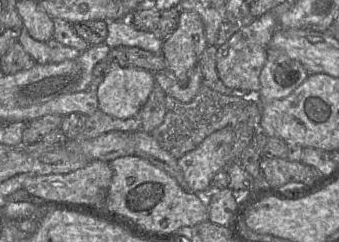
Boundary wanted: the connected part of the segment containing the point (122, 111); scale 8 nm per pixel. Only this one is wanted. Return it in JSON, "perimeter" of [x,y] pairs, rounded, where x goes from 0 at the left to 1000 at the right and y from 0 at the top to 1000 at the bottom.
{"perimeter":[[[324,260],[283,380],[292,450],[351,492],[383,488],[431,426],[454,351],[451,298]]]}

